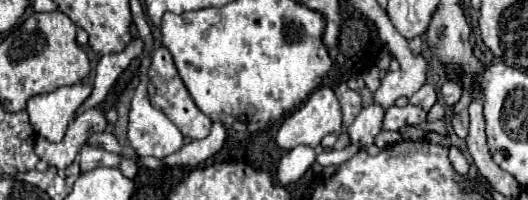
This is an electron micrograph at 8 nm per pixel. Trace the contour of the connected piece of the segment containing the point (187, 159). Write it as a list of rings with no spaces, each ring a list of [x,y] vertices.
[[[220,121],[212,123],[212,131],[206,139],[200,139],[200,141],[192,141],[192,143],[186,143],[184,149],[180,149],[180,153],[174,153],[172,157],[166,157],[166,165],[170,167],[176,167],[176,165],[188,165],[188,167],[196,167],[200,163],[204,163],[206,159],[210,159],[212,155],[216,155],[222,145],[224,145],[224,125]]]

